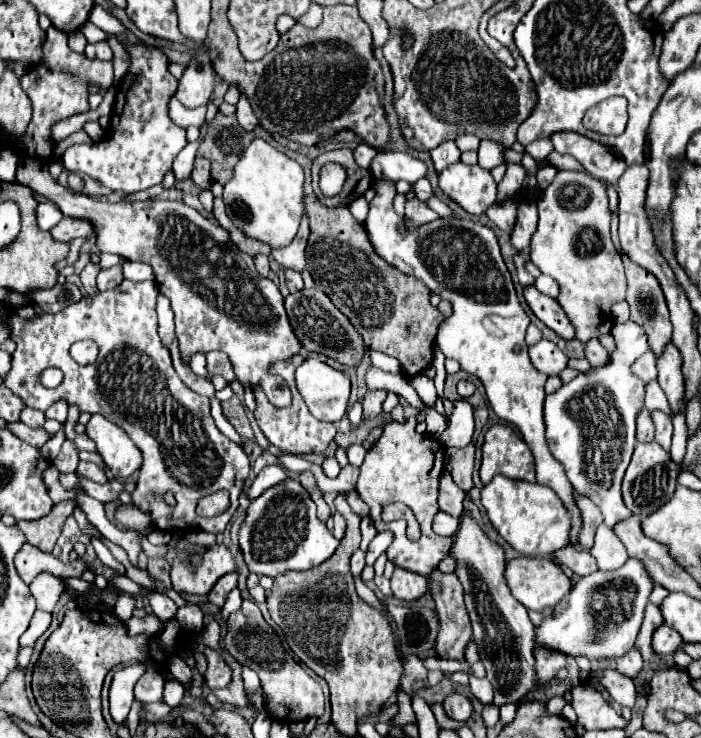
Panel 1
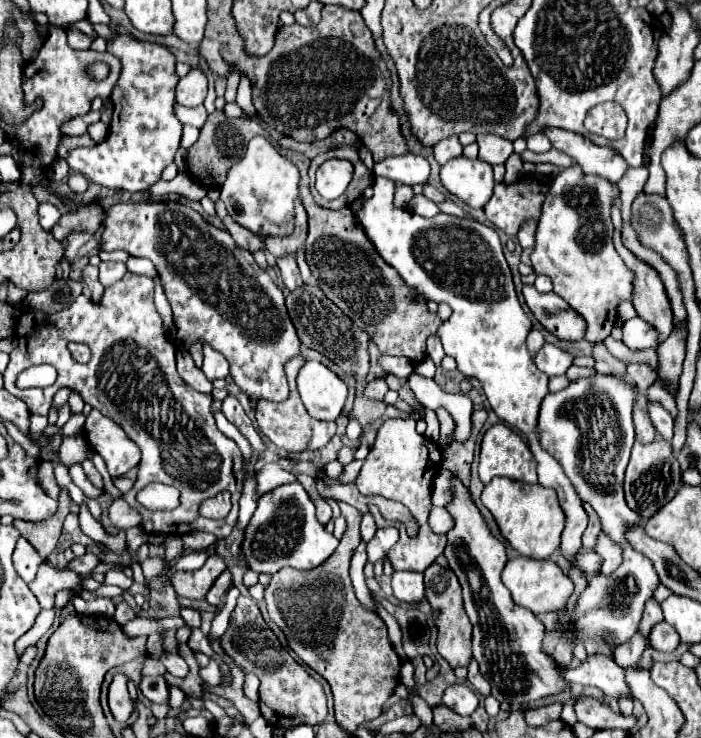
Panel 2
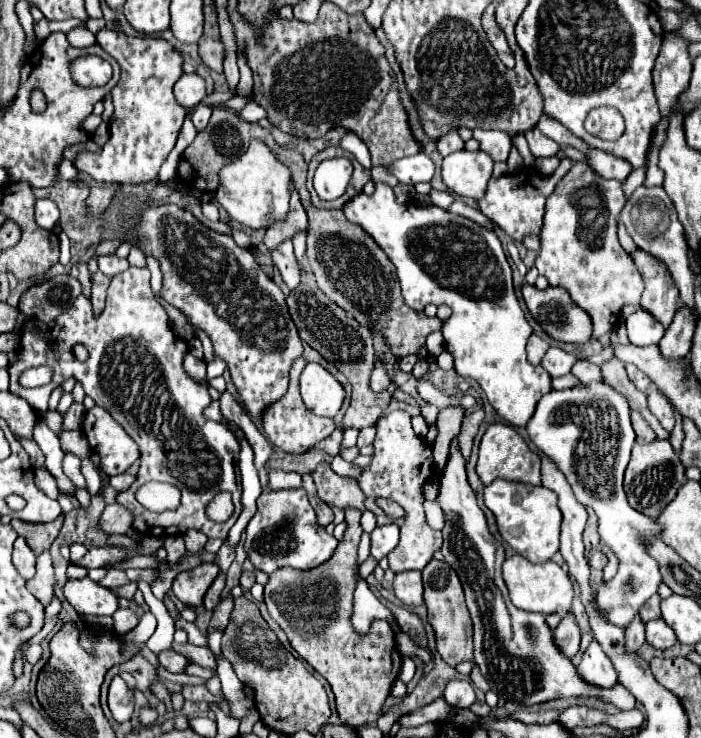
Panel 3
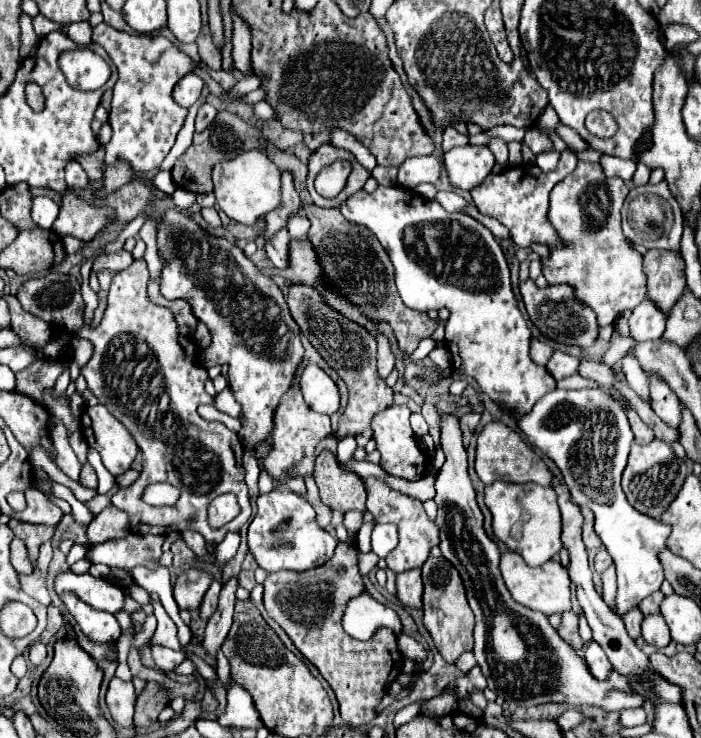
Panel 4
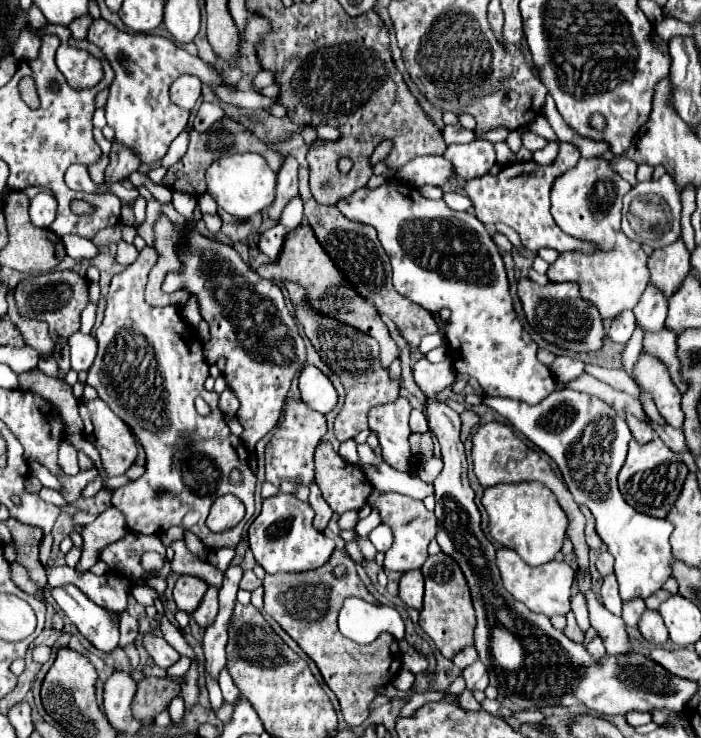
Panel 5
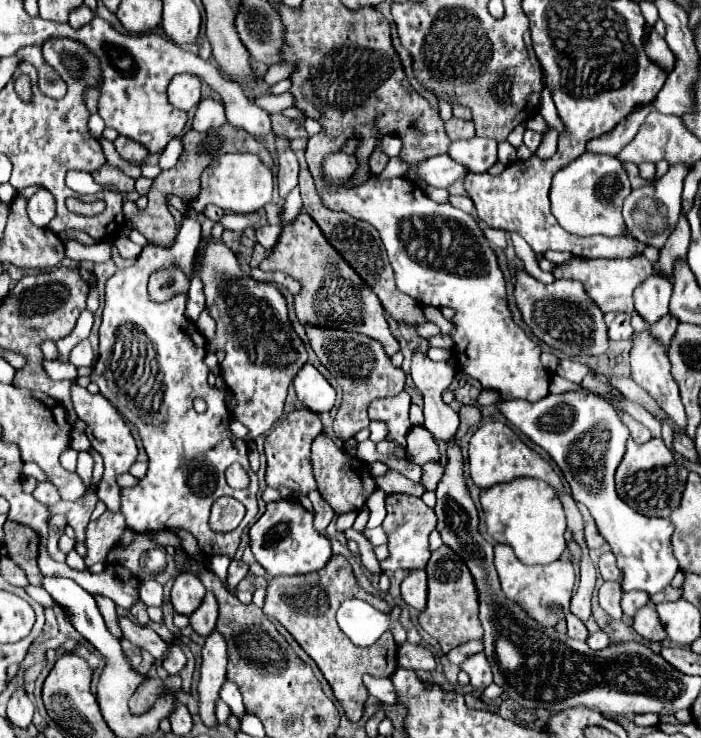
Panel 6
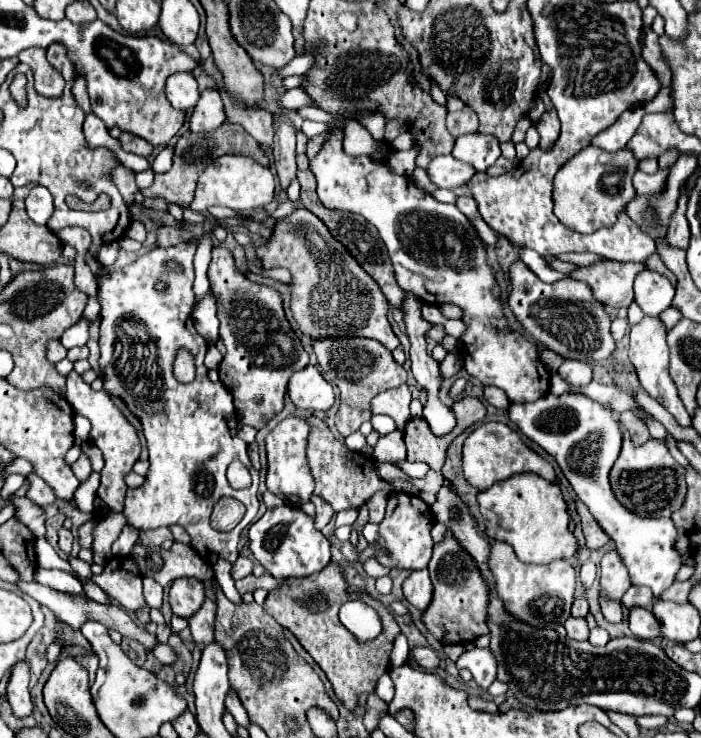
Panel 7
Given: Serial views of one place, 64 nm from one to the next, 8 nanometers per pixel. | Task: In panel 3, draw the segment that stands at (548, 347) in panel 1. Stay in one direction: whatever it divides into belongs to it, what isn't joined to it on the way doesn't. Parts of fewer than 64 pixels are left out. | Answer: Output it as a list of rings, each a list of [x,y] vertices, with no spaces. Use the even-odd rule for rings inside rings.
[[[550,348],[546,352],[546,356],[542,358],[542,366],[546,368],[546,372],[552,376],[552,378],[558,378],[558,376],[566,376],[570,374],[572,366],[576,364],[576,356],[574,354],[568,354],[560,348]]]

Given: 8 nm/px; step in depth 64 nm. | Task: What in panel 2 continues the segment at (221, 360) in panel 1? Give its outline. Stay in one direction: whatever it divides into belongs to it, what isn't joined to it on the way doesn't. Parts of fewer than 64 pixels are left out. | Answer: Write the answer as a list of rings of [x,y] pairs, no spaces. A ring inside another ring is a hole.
[[[204,342],[204,364],[202,364],[202,370],[204,370],[208,380],[216,380],[216,378],[226,378],[228,376],[228,362],[226,362],[226,358],[220,352],[216,352],[206,342]]]

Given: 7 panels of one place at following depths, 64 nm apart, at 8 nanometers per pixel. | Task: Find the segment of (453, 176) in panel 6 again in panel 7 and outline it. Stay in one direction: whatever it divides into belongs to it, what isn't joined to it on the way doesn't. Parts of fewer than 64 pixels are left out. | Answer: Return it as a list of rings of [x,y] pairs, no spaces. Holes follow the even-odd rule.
[[[448,154],[448,156],[436,156],[436,160],[432,160],[426,172],[438,188],[452,190],[458,186],[466,186],[476,170],[470,164],[460,162],[452,154]]]

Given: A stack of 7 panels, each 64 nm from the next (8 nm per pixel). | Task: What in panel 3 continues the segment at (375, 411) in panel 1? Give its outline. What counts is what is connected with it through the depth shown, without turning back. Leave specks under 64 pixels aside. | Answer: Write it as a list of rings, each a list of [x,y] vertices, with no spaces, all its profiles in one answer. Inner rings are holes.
[[[382,360],[376,362],[376,368],[374,368],[370,380],[372,380],[372,390],[374,390],[374,392],[376,392],[376,390],[384,390],[384,388],[388,388],[388,384],[390,384],[390,376],[388,376],[386,364],[384,364]]]

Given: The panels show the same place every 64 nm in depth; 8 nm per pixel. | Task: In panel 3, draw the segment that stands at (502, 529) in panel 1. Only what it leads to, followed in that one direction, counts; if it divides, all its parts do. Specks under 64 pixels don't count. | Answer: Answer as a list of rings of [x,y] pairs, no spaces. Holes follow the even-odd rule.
[[[494,480],[484,488],[484,504],[496,516],[498,532],[504,542],[508,542],[518,554],[522,554],[532,564],[550,560],[558,552],[558,536],[562,514],[556,504],[556,494],[544,486]]]

